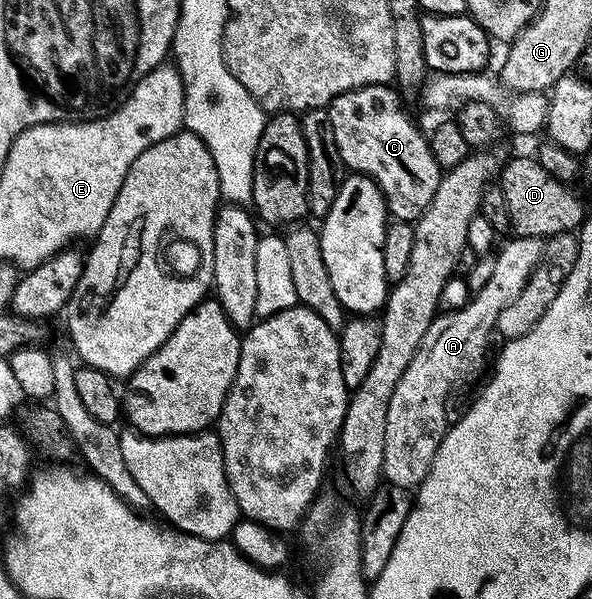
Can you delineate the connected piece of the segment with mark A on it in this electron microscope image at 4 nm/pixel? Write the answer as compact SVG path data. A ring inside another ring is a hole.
M528 236L511 238L503 249L500 247L494 253L496 266L493 278L470 297L463 309L436 315L429 330L425 330L425 338L417 354L413 354L413 362L409 362L409 370L401 374L401 382L397 382L397 390L393 390L393 398L389 398L389 418L385 418L385 458L383 459L383 480L386 483L415 490L431 472L431 463L449 427L445 418L445 398L449 398L449 394L456 386L464 383L463 379L466 376L473 375L482 366L483 359L487 356L487 339L495 332L497 314L501 314L501 310L505 310L505 306L509 306L509 302L513 302L517 294L521 294L529 274L533 274L541 258L543 245L543 240Z

